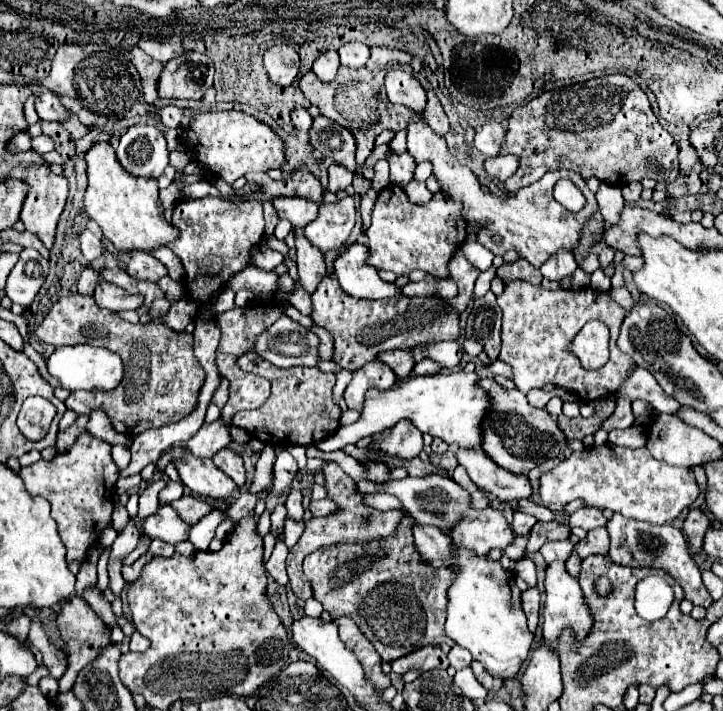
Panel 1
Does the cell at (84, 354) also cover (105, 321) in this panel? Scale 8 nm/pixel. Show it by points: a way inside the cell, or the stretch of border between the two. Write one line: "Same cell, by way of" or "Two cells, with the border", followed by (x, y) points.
Two cells, with the border (56, 347), (90, 344), (91, 346), (107, 348), (107, 350), (111, 350), (111, 352), (115, 352), (115, 354), (121, 357), (124, 366)

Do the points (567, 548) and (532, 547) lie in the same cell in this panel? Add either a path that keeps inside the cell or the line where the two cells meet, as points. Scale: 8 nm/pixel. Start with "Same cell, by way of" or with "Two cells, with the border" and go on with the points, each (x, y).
Two cells, with the border (540, 552), (540, 549), (543, 547), (543, 544), (546, 544), (547, 542), (568, 539)

